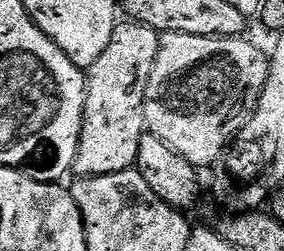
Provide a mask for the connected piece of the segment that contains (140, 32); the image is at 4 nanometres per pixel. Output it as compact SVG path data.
M119 22L114 27L108 50L104 50L104 54L100 54L100 58L96 58L94 65L88 69L86 121L82 124L82 141L73 166L73 171L78 172L79 177L128 172L137 165L140 138L144 134L142 107L146 104L146 81L150 79L150 71L161 45L159 32L152 30L147 24Z

